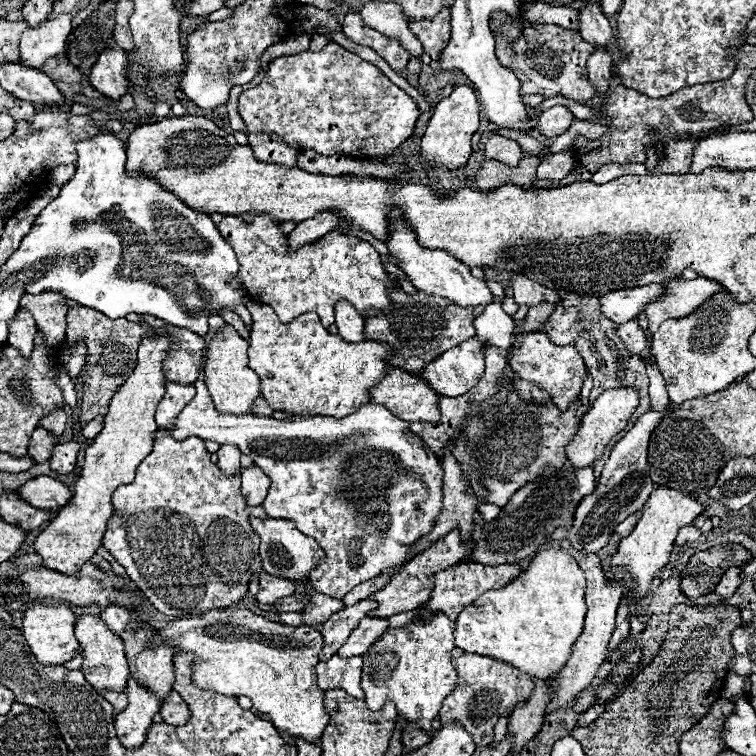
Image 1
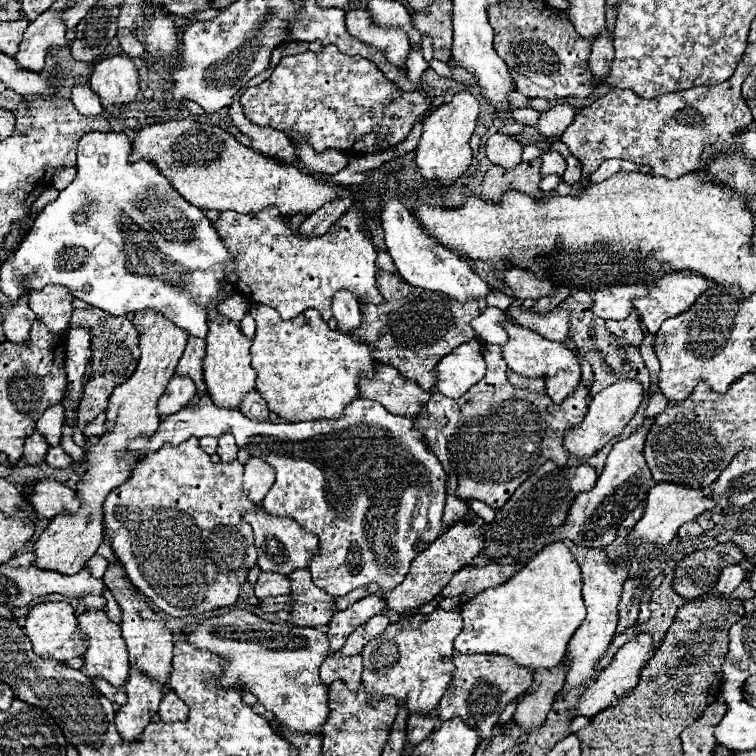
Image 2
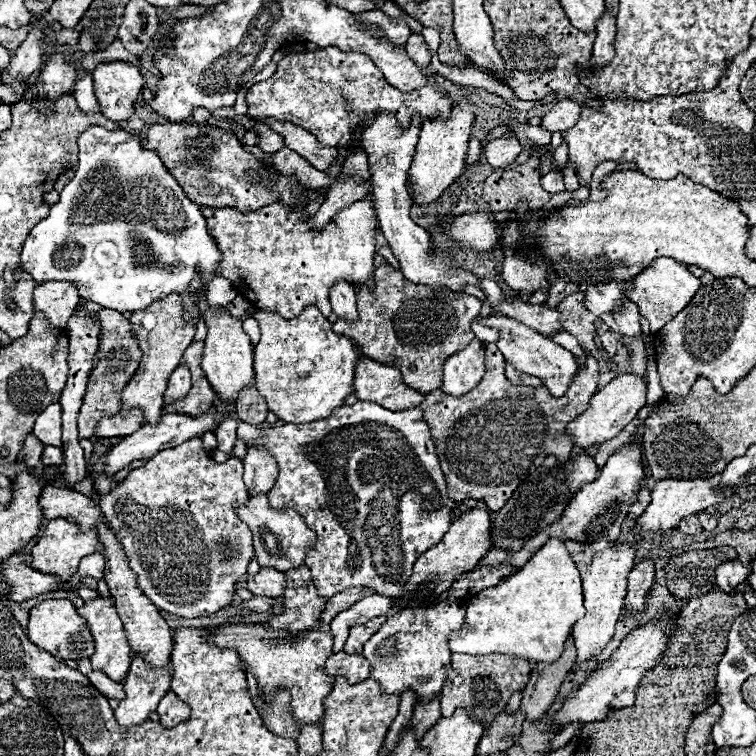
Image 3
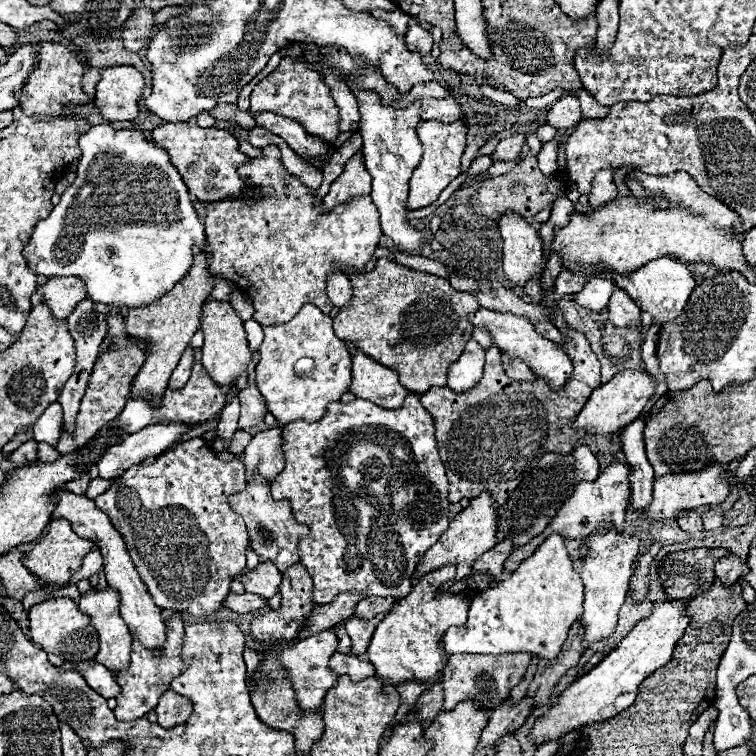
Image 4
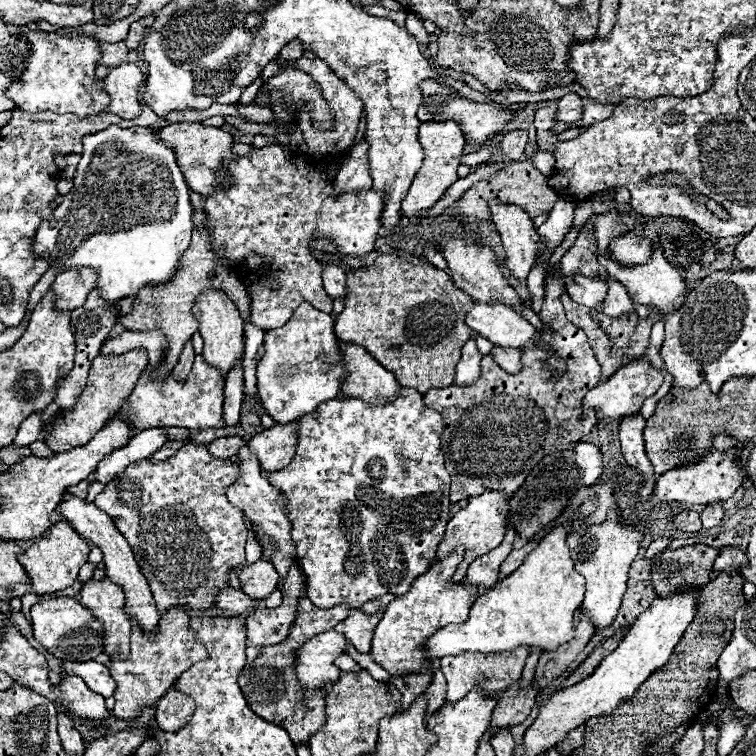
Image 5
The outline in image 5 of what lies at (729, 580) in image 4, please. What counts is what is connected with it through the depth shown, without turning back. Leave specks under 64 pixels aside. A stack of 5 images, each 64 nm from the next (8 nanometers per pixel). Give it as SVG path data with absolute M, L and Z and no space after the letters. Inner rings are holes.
M722 548L720 556L714 562L714 572L740 572L740 564L746 560L746 554L736 548Z

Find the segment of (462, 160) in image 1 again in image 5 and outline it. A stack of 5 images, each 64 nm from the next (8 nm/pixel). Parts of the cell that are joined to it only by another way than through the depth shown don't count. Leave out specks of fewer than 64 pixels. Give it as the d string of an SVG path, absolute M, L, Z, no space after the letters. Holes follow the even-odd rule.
M422 122L418 126L420 130L420 144L424 146L424 164L422 168L416 172L416 178L412 180L410 192L408 196L402 200L402 216L408 216L412 224L416 224L418 212L432 208L442 194L458 180L458 166L460 166L460 158L464 154L464 146L466 146L466 138L460 130L458 122L446 122L446 126L436 126L436 122Z

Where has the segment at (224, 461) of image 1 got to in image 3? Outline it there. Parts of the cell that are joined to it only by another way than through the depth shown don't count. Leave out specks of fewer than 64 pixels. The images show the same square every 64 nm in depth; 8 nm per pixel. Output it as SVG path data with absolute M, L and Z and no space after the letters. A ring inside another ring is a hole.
M234 418L226 420L220 428L216 428L214 434L218 438L218 452L224 452L224 454L232 456L234 442L236 442L236 420Z

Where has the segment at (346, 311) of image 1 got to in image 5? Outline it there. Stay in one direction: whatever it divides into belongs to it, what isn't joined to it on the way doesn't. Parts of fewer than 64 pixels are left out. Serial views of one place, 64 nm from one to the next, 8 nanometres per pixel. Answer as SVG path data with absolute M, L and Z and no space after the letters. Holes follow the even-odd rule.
M324 262L322 278L324 278L324 288L326 288L330 298L334 298L334 300L346 298L346 274L340 266Z

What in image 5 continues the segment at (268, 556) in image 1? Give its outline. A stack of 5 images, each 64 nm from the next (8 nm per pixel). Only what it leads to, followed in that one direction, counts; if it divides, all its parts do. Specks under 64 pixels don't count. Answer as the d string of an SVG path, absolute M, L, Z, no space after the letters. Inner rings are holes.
M246 446L240 448L238 458L240 458L242 476L236 480L236 484L232 484L228 488L226 496L228 496L228 500L230 500L232 506L236 506L236 508L240 508L244 512L244 516L250 522L250 528L256 534L266 534L266 536L272 538L272 542L276 546L274 548L274 556L272 556L272 564L276 566L276 570L278 570L280 576L286 576L288 568L296 562L296 554L294 554L294 540L290 536L292 524L288 520L288 514L286 514L286 508L284 508L284 500L280 500L278 490L274 490L270 486L270 482L262 476L262 470L258 466L256 456L252 456L252 452Z

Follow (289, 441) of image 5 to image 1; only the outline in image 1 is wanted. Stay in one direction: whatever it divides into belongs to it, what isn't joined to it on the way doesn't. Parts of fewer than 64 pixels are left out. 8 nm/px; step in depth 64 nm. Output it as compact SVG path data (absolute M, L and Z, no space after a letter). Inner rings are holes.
M252 466L242 470L242 496L248 506L260 506L270 488L270 478L258 468Z

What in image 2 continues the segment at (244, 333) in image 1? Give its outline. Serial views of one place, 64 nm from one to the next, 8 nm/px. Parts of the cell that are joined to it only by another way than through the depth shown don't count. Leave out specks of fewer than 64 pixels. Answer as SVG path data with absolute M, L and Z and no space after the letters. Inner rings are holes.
M240 294L224 300L224 302L218 306L220 316L234 320L234 324L240 324L244 312L248 312L248 310L250 310L250 302L248 302L244 296L240 296Z

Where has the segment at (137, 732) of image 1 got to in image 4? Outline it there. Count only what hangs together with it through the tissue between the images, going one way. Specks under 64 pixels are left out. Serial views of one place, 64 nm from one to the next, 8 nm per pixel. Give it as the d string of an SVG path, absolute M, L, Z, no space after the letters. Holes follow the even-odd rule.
M174 614L168 622L168 642L164 644L164 654L158 654L154 650L148 650L144 646L140 646L138 642L132 642L132 662L126 670L116 674L116 680L122 688L118 700L118 706L114 708L116 720L120 722L130 722L130 720L138 720L144 718L150 710L156 708L160 696L170 688L170 682L184 670L184 662L180 660L180 648L182 648L182 638L184 638L184 622L178 618L178 614Z

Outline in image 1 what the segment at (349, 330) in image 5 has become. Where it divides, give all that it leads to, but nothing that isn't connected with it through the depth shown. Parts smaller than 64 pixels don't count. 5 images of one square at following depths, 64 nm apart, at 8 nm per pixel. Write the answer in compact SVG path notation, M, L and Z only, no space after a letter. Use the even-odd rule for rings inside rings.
M394 288L390 292L390 300L392 304L386 306L380 316L366 320L364 334L368 340L378 340L394 346L396 352L388 358L388 362L410 374L418 374L418 378L422 378L420 370L428 362L438 358L448 348L454 348L476 336L476 330L472 326L472 308L460 308L450 300L444 300L440 296L428 296L424 292L408 296L400 288Z

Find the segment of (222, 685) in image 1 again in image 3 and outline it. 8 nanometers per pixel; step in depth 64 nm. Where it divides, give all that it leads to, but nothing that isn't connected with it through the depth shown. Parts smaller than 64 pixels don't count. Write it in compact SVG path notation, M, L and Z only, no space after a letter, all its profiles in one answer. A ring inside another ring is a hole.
M236 618L216 624L204 640L216 644L218 648L236 650L240 668L254 674L258 690L266 702L272 700L280 688L288 690L292 694L290 712L296 724L320 724L324 718L324 698L330 694L330 688L334 684L334 678L324 674L324 662L332 654L332 636L328 632L302 630L298 636L290 638L290 632L286 630L274 632L258 622Z

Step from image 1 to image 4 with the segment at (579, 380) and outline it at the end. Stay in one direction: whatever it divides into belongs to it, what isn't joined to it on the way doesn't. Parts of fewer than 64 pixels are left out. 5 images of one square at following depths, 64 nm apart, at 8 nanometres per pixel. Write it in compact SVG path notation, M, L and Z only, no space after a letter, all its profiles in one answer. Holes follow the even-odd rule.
M480 308L478 312L474 312L470 316L470 322L472 322L472 326L480 326L480 328L488 330L494 336L494 344L502 352L508 352L510 356L516 356L516 358L524 360L524 364L528 364L528 368L536 376L544 378L552 386L552 390L558 392L560 388L564 388L566 380L570 378L570 374L574 370L570 356L560 346L556 346L554 342L542 338L528 320L524 320L520 316L514 316L514 314L502 314L502 312L494 312L494 310L488 310L488 308Z

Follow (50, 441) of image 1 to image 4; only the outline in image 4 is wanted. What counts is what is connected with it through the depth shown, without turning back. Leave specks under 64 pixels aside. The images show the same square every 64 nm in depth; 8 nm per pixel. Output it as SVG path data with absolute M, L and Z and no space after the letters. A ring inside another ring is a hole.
M28 440L28 442L24 442L20 448L16 448L8 458L10 458L14 464L26 466L26 464L34 464L34 462L38 460L36 452L38 452L36 442L34 442L34 440Z

